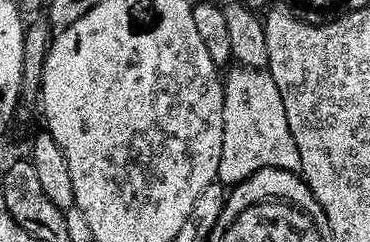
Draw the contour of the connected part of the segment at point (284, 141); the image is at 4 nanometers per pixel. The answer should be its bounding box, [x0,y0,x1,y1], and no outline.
[218,65,300,185]

